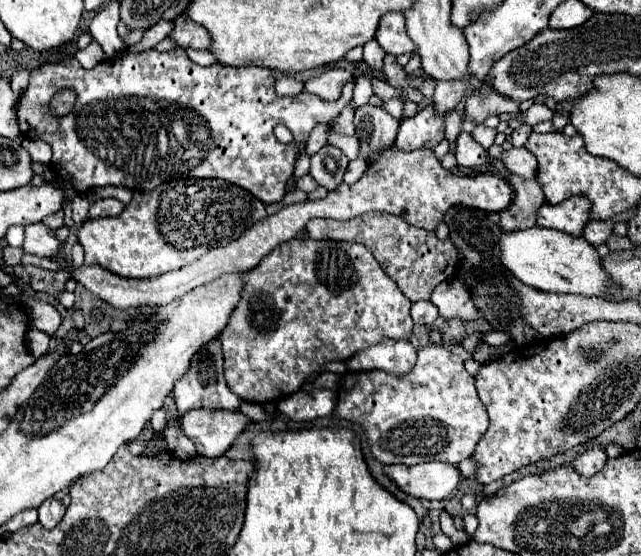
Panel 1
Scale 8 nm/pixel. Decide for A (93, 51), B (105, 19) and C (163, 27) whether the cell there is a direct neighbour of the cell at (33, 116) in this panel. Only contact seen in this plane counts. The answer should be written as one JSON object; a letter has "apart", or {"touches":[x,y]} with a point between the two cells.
{"A":{"touches":[86,68]},"B":{"touches":[115,55]},"C":{"touches":[138,52]}}

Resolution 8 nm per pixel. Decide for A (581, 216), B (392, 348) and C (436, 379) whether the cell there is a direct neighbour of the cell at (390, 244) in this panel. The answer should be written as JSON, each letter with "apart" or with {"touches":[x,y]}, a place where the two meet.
{"A":"apart","B":"apart","C":"apart"}

